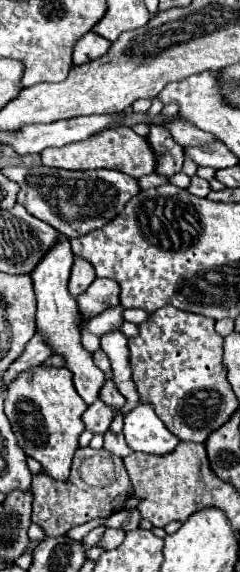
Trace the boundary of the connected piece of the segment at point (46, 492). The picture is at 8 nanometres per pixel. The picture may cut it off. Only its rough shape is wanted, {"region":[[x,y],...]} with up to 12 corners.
{"region":[[121,458],[117,480],[87,486],[33,476],[31,522],[47,536],[107,518],[133,496]]}

